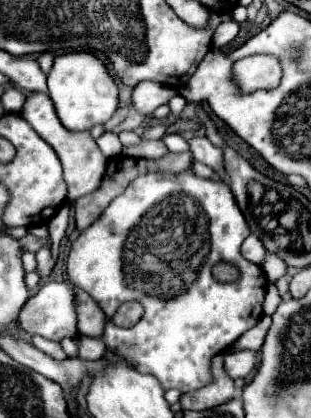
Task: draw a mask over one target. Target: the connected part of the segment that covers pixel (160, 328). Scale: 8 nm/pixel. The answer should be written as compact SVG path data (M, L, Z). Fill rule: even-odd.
M190 171L180 175L146 173L134 179L128 189L106 207L100 219L78 235L66 259L66 273L70 283L84 289L106 313L108 323L102 339L116 357L140 373L154 375L166 391L178 389L182 393L192 393L212 381L212 357L236 343L238 337L262 317L268 279L260 267L240 255L240 245L248 235L250 229L246 219L238 211L226 183L200 179ZM218 263L234 265L240 277L232 283L214 279L212 267ZM128 301L138 301L144 307L140 321L130 329L112 325L110 319L116 309Z

